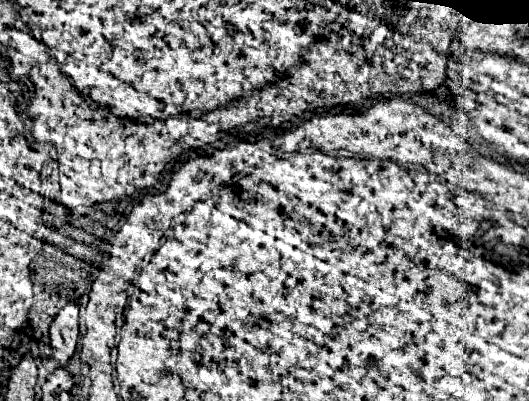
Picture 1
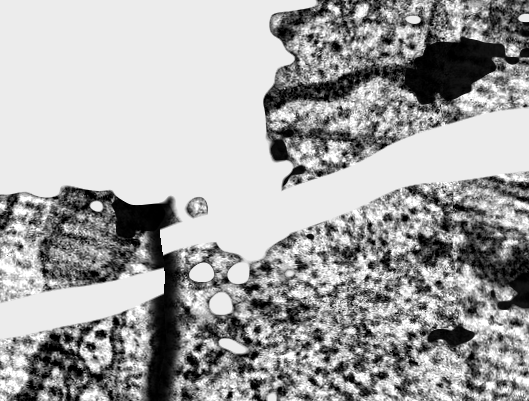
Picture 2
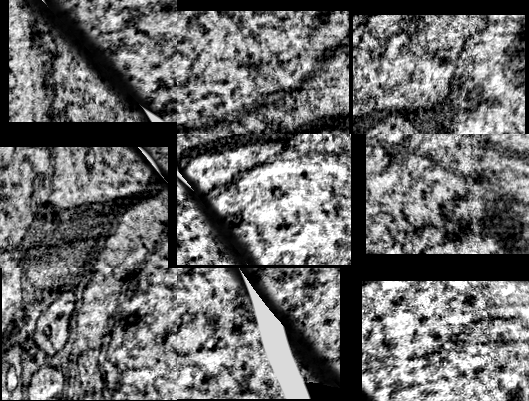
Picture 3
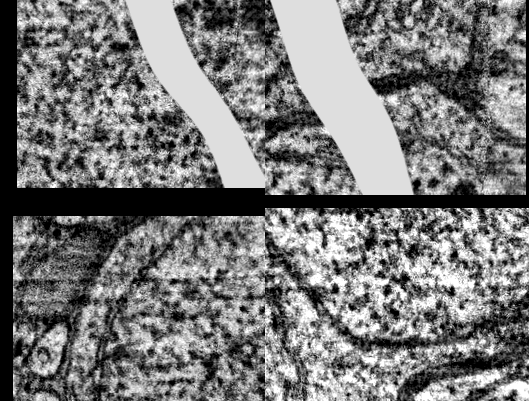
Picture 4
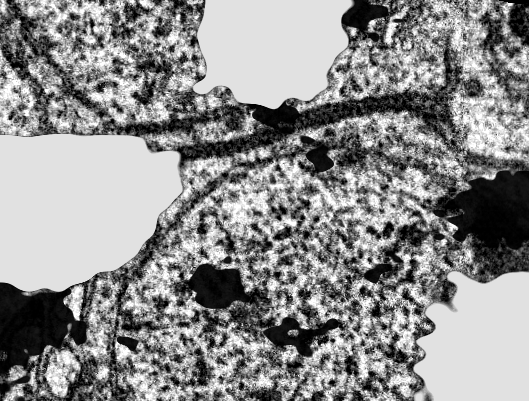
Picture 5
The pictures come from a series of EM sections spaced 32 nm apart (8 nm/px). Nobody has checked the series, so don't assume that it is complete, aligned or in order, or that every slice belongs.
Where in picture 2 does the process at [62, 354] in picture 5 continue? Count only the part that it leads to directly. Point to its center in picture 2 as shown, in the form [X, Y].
[94, 397]

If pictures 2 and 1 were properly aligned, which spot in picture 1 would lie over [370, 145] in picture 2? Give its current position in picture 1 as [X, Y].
[392, 165]

